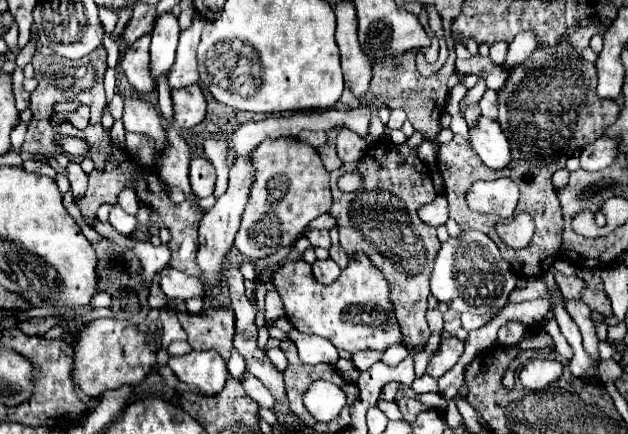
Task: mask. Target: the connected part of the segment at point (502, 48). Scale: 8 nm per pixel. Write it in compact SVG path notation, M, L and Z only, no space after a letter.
M495 42L495 44L491 44L491 54L489 54L491 60L495 64L503 64L505 58L507 58L507 48L509 48L507 42Z

